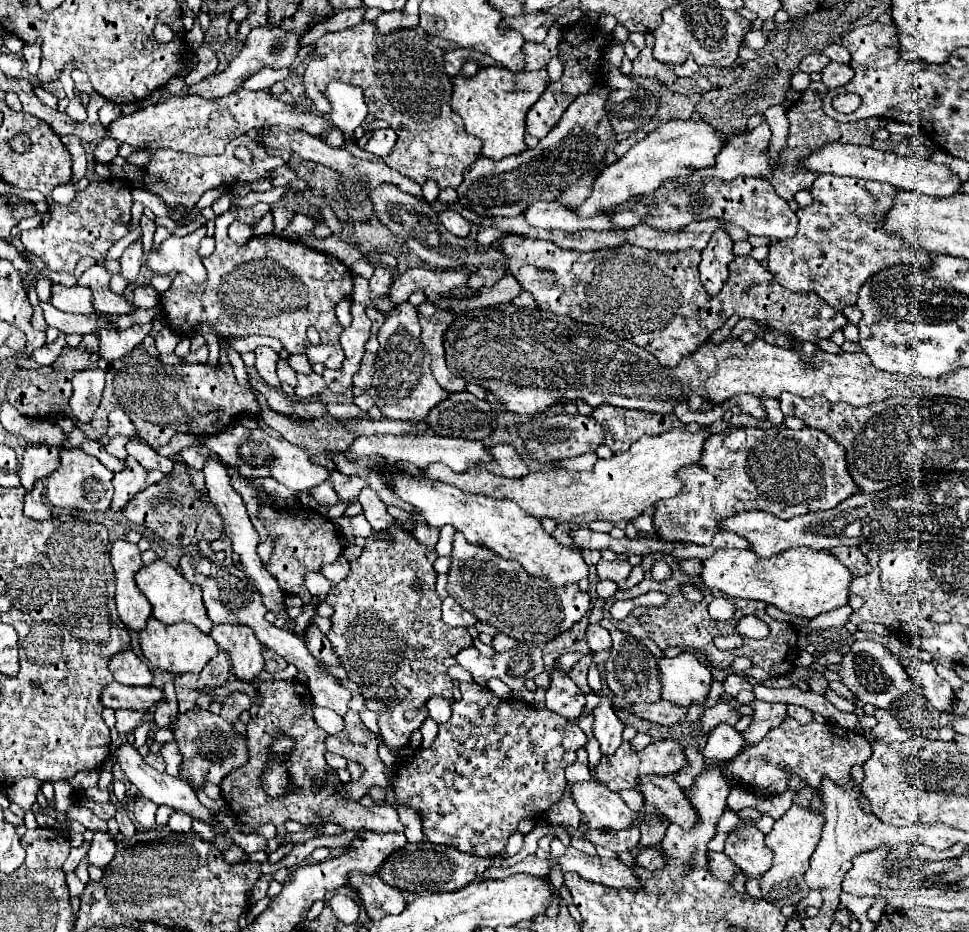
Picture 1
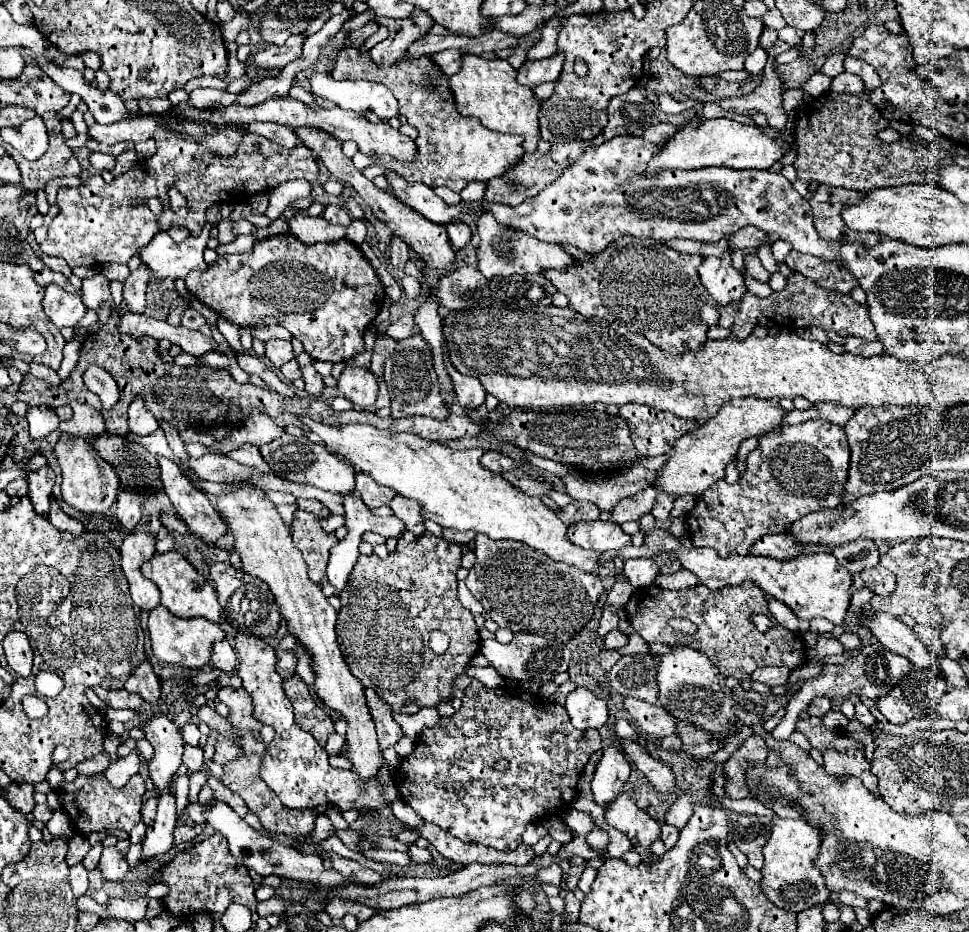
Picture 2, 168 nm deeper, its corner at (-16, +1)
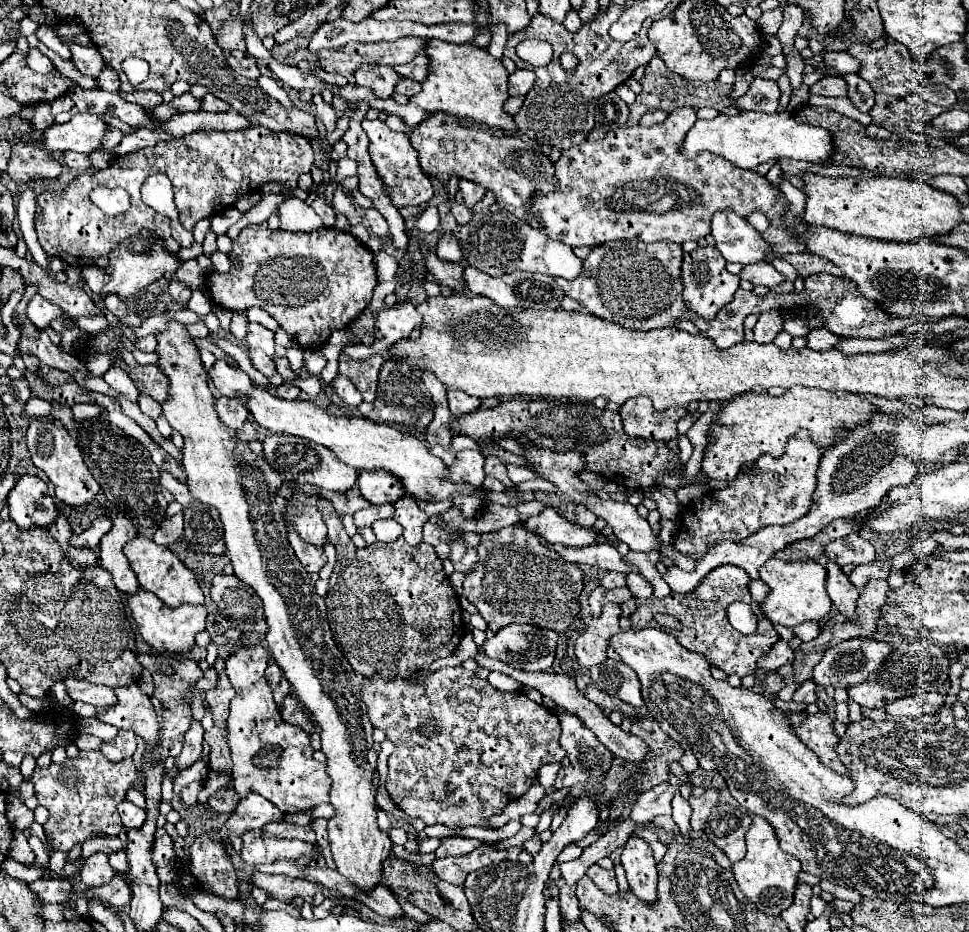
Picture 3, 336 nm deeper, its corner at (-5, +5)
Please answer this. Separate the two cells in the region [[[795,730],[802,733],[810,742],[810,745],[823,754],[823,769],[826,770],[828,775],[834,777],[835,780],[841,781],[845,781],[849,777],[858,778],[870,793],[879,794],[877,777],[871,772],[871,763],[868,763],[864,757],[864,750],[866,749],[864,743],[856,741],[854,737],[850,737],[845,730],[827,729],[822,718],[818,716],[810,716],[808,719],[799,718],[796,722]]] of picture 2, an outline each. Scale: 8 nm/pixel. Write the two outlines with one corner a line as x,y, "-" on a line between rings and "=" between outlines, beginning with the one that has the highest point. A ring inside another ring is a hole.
810,716
808,719
799,718
795,730
802,733
810,742
810,745
821,754
830,749
844,753
848,753
848,750
864,752
866,749
864,743
850,737
845,730
827,729
822,718
818,716
=
830,749
823,754
823,769
835,780
858,778
870,793
879,794
877,777
871,772
871,763
866,761
864,755
863,751
848,750
844,753

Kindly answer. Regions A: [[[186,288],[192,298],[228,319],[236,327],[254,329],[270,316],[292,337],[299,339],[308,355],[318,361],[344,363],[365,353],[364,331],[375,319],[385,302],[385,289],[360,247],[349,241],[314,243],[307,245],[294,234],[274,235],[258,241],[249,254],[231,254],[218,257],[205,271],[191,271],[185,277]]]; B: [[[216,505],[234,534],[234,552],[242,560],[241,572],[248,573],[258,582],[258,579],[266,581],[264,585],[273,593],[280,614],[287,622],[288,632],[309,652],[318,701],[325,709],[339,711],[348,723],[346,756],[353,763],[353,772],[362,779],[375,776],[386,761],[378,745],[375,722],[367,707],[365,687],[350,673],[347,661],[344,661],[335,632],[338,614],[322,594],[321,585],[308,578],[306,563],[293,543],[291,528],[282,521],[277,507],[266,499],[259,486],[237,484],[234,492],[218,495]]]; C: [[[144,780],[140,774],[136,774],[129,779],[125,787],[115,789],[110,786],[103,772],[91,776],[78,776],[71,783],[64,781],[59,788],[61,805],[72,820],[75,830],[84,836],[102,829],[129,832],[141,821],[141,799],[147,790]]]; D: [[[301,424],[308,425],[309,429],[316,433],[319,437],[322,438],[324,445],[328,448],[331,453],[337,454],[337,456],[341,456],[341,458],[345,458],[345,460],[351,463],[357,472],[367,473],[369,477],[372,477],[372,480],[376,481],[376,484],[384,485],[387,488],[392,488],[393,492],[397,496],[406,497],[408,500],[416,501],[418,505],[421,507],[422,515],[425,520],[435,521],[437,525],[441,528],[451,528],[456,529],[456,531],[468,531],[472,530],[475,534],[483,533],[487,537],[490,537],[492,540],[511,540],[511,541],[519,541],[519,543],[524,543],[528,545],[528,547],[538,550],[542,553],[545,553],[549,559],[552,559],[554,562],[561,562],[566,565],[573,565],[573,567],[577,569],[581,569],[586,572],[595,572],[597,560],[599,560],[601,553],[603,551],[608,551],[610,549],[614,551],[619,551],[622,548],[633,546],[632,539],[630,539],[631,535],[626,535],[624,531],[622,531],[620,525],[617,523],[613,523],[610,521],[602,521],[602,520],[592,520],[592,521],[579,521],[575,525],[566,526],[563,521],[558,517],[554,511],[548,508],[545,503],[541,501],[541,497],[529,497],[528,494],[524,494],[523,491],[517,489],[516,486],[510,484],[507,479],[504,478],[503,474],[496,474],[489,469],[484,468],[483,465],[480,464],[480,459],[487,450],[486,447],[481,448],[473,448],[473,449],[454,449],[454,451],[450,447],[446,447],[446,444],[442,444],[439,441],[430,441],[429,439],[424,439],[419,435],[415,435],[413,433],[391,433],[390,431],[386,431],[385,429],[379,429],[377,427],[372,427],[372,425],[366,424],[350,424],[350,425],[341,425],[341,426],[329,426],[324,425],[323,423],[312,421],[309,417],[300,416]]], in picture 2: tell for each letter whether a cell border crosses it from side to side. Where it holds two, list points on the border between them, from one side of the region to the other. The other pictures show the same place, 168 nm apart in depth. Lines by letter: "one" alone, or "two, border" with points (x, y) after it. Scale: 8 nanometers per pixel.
A: one
B: one
C: one
D: two, border (567, 526), (566, 536), (573, 543), (578, 544), (582, 548), (601, 552)

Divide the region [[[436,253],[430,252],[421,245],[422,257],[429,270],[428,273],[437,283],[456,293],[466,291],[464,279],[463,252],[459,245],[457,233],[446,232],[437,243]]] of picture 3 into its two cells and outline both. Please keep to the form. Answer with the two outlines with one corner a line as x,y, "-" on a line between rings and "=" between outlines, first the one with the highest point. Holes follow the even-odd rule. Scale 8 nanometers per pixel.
446,232
437,243
436,255
442,258
442,261
461,263
464,261
463,252
459,245
457,233
=
421,245
421,252
429,270
428,273
436,279
437,283
456,293
466,291
464,266
461,263
442,261
442,258
430,252
425,245

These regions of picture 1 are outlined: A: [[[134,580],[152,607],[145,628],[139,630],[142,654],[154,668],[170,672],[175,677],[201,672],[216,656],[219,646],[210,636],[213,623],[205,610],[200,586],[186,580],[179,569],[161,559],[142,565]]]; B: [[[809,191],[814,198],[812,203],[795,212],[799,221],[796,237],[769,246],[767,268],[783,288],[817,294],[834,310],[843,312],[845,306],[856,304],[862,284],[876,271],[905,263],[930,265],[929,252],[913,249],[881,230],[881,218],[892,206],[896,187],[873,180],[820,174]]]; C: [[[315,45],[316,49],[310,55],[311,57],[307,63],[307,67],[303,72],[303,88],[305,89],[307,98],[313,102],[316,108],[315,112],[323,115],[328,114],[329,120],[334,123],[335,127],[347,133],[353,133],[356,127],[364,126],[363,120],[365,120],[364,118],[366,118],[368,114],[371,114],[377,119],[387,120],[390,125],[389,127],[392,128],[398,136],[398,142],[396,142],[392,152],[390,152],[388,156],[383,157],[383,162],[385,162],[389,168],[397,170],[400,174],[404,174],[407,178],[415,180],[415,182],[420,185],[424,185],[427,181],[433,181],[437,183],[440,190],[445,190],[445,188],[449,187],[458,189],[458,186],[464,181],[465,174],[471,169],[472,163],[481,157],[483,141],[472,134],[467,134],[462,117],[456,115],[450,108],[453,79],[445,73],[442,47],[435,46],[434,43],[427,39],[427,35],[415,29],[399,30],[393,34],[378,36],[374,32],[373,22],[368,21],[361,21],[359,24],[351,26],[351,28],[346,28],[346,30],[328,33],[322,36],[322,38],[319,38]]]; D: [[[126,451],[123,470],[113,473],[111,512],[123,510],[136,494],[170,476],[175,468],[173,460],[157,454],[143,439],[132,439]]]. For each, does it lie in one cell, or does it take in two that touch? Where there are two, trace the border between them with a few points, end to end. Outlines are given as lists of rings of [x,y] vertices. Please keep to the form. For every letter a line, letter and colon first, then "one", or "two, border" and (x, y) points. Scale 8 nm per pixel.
A: two, border (151, 616), (163, 623), (188, 621), (209, 635)
B: one
C: two, border (328, 113), (324, 88), (333, 79), (357, 85), (363, 91), (369, 113)
D: two, border (127, 455), (131, 455), (145, 469), (157, 469), (165, 475)

